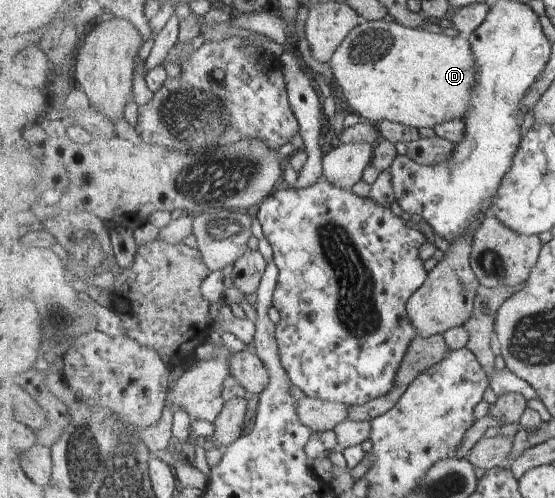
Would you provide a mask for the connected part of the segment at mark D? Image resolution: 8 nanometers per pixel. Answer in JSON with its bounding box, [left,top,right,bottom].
[329,20,479,129]

